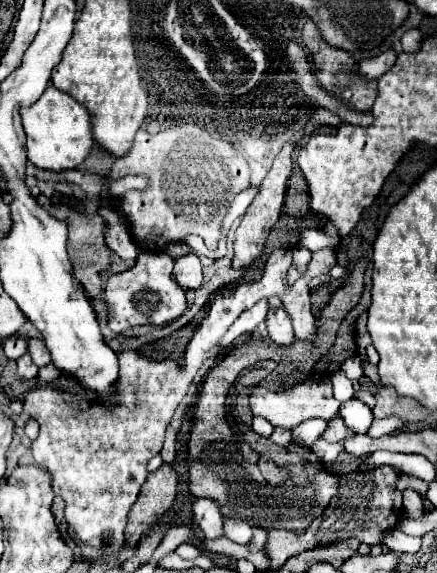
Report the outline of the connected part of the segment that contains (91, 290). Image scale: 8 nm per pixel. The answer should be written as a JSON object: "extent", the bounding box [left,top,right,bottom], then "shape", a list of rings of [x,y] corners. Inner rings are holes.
{"extent":[37,195,111,299],"shape":[[[39,195],[37,201],[41,203],[41,207],[49,207],[49,215],[53,215],[55,219],[61,219],[63,223],[67,223],[67,231],[69,231],[69,259],[73,263],[75,279],[83,287],[87,299],[99,297],[99,293],[101,293],[101,273],[107,269],[109,257],[111,257],[111,251],[107,249],[105,239],[103,239],[103,219],[97,213],[91,215],[91,217],[83,217],[81,213],[71,211],[65,205],[53,207],[45,195]]]}

